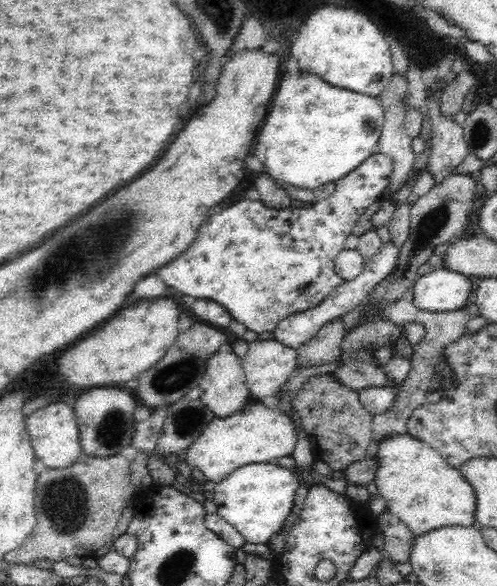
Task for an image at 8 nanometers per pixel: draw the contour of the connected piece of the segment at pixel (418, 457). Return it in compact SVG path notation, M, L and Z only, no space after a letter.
M392 433L378 441L375 459L375 485L379 495L386 502L388 510L394 512L410 528L413 534L423 534L438 526L475 524L475 495L471 485L460 473L459 468L450 466L442 454L433 449L426 441L413 437L410 433Z

